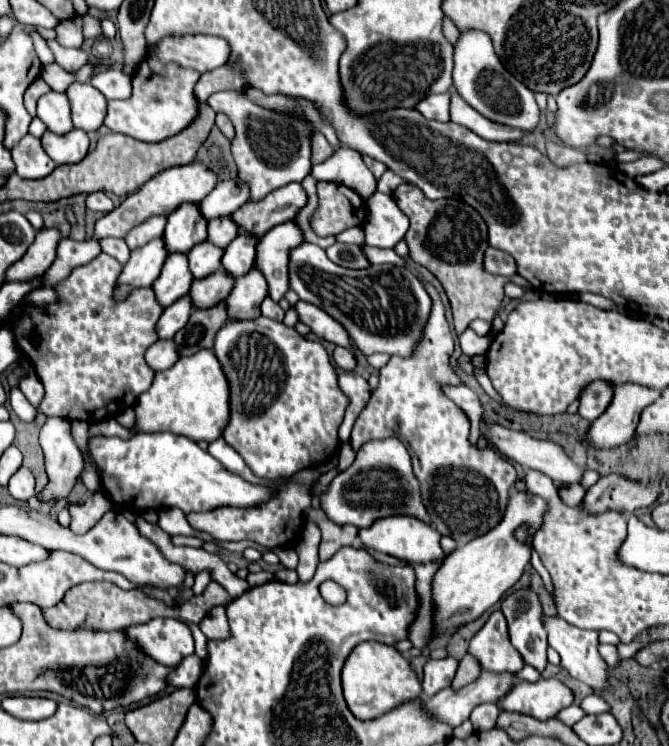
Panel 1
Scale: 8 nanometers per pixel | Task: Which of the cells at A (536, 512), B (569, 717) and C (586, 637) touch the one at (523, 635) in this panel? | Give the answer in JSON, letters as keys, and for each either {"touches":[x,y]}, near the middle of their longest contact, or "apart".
{"A":{"touches":[504,594]},"B":"apart","C":{"touches":[545,630]}}

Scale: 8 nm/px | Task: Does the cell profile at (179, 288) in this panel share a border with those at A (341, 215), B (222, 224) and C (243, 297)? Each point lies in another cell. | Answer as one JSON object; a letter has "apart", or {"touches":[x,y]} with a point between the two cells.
{"A":"apart","B":"apart","C":"apart"}

